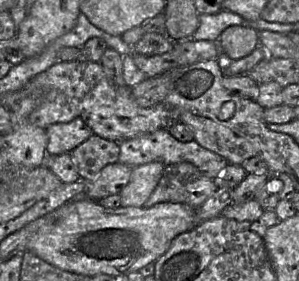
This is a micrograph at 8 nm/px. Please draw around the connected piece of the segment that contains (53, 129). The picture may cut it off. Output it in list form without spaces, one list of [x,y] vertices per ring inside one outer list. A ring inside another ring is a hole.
[[[77,117],[69,122],[56,123],[46,129],[48,156],[56,156],[63,153],[71,153],[77,146],[87,140],[92,130]]]

